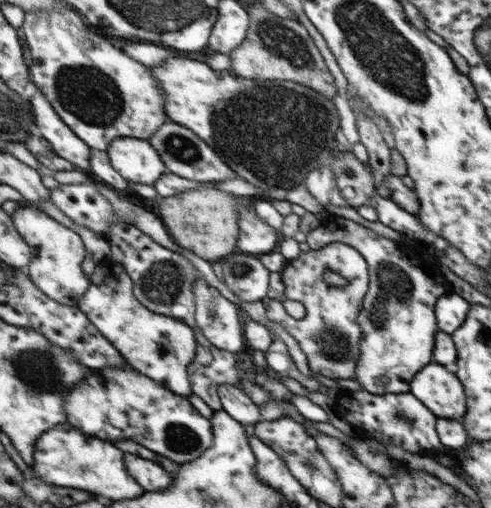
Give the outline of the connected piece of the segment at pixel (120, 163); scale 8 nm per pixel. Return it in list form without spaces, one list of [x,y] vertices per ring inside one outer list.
[[[117,138],[106,151],[111,167],[129,182],[152,185],[167,172],[148,140]]]

